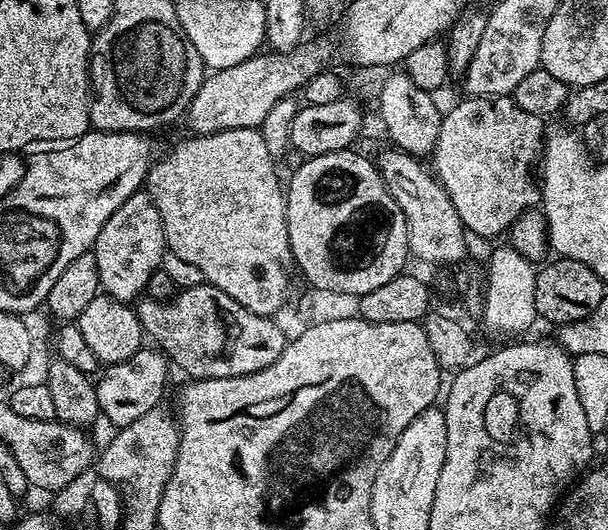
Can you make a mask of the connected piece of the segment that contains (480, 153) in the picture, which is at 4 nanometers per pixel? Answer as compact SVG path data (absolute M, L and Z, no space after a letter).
M468 96L463 99L452 111L445 113L440 120L440 131L438 132L438 140L436 147L433 148L430 155L431 165L434 167L434 173L440 180L440 185L450 196L450 200L454 204L454 208L458 212L458 216L462 220L465 231L469 235L477 234L480 238L492 238L495 234L500 234L509 229L512 223L516 221L518 215L525 209L524 193L528 190L528 181L532 178L532 165L537 165L538 159L542 154L542 147L546 137L545 119L534 112L526 112L526 108L518 108L518 104L511 96Z

